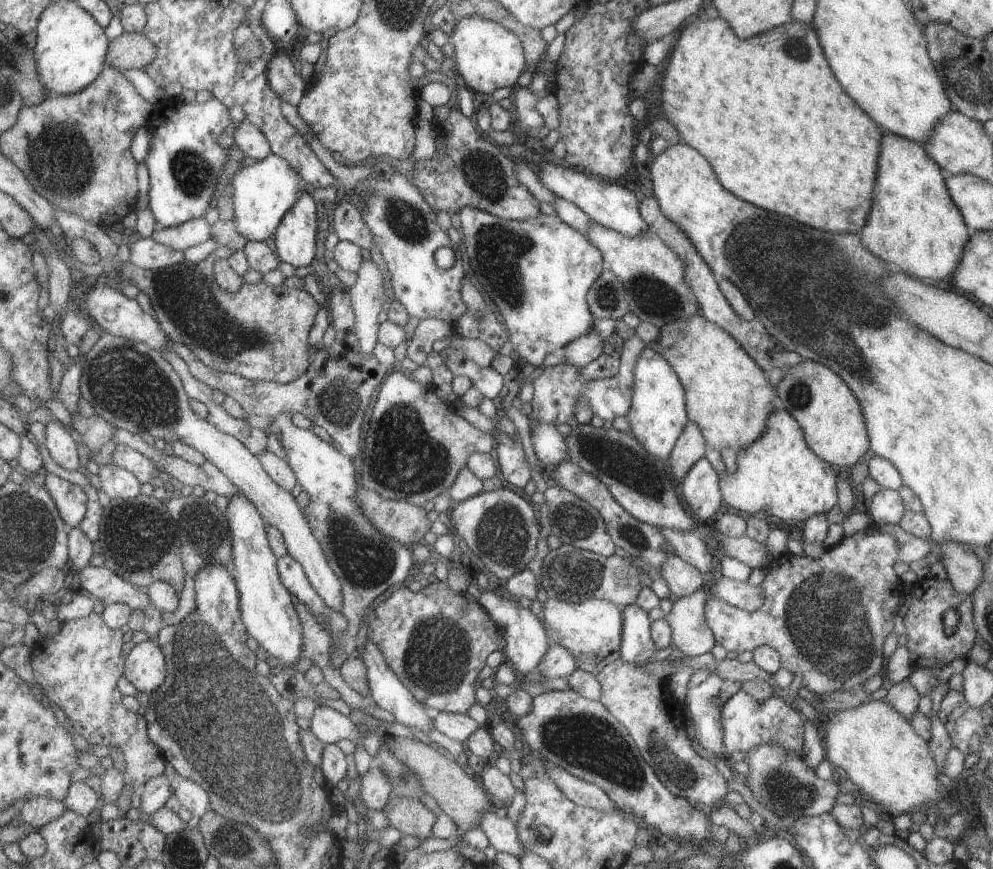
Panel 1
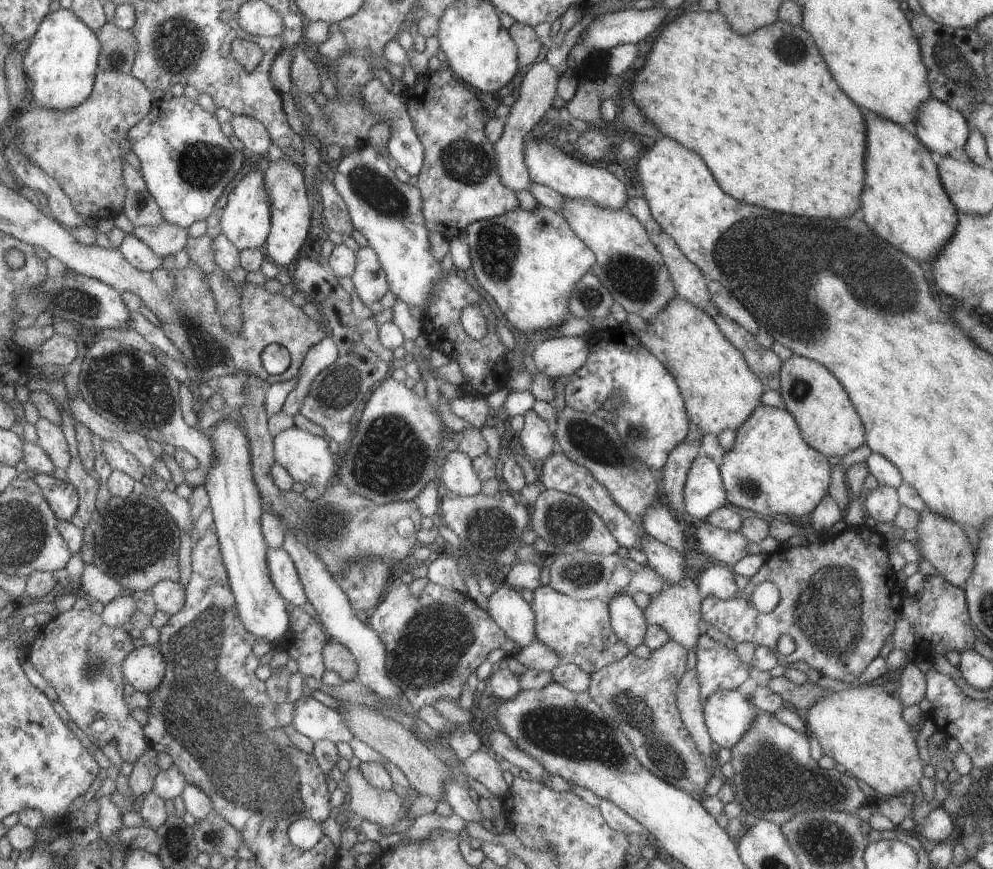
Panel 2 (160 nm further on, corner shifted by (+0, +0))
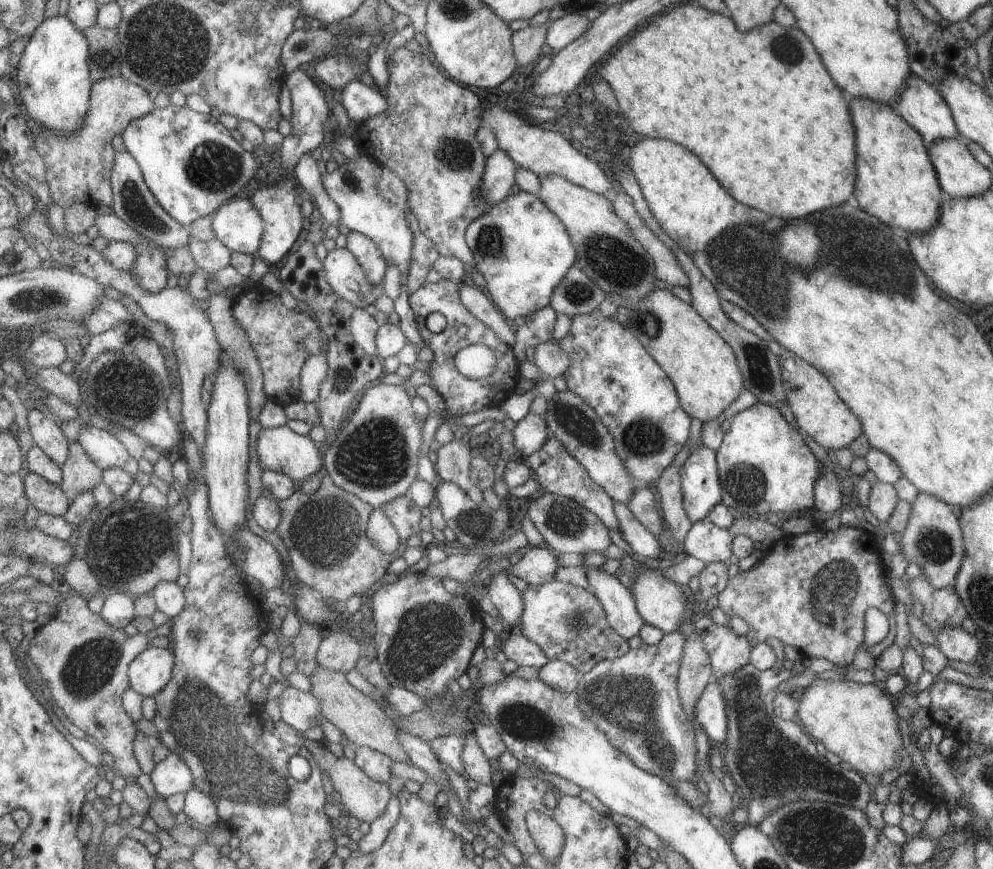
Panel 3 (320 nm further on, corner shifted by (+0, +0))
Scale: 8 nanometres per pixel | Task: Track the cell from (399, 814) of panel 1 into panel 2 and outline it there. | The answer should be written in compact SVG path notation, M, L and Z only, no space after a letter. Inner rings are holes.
M349 767L343 774L342 787L345 787L349 793L349 817L357 818L360 820L369 820L369 822L377 824L379 827L389 826L396 824L398 820L408 812L408 803L399 799L391 789L383 790L369 784L363 775L356 768Z

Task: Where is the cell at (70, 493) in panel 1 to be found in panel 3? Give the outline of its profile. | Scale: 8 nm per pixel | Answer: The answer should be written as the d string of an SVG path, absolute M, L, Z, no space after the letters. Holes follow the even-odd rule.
M29 471L22 479L28 504L40 513L62 517L69 506L67 497L56 485Z

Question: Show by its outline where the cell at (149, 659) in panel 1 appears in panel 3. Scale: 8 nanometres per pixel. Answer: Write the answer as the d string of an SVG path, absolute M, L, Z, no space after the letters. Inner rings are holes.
M149 647L140 652L128 666L130 688L141 696L153 696L169 682L174 656L164 647Z

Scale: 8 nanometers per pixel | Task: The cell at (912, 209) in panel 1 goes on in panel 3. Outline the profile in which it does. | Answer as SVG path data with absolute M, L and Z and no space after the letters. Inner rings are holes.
M863 97L847 98L847 101L849 104L848 109L851 114L851 122L853 122L853 128L855 128L855 168L857 168L857 170L855 170L855 186L852 195L857 201L859 208L872 217L877 218L877 220L880 220L883 224L903 229L907 234L928 231L938 221L938 208L944 195L939 188L933 165L930 163L921 136L919 136L919 133L899 115L894 114L891 105L887 103L875 102L874 100Z

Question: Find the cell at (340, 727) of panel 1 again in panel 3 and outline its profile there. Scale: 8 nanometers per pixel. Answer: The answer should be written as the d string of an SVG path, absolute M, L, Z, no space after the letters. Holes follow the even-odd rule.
M282 686L281 694L278 696L278 706L280 720L300 733L309 726L319 725L324 721L316 698L309 691Z

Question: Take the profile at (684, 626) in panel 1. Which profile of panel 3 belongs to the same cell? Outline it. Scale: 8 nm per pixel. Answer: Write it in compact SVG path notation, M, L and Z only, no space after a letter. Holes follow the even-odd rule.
M653 564L645 565L644 571L630 576L630 591L634 603L644 623L660 628L664 634L677 631L677 627L683 618L685 608L688 604L685 601L685 594L681 592L677 583L665 578L658 568Z

